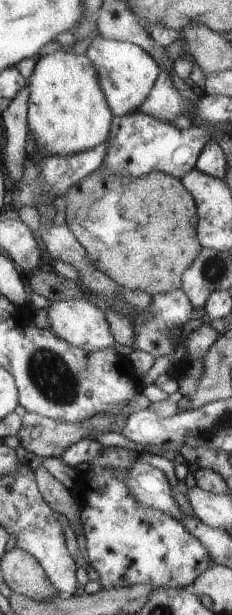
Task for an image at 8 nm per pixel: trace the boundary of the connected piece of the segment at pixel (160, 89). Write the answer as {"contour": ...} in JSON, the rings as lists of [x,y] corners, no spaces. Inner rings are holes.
{"contour":[[[160,67],[160,71],[149,96],[143,101],[137,111],[153,114],[159,118],[175,121],[177,114],[185,115],[187,101],[183,100],[180,92],[175,88],[172,74],[167,67]]]}

